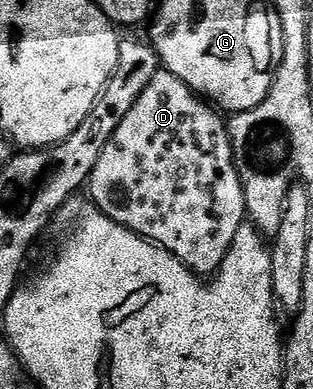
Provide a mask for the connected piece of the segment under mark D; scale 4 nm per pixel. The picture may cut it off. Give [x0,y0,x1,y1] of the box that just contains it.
[87,69,247,277]

